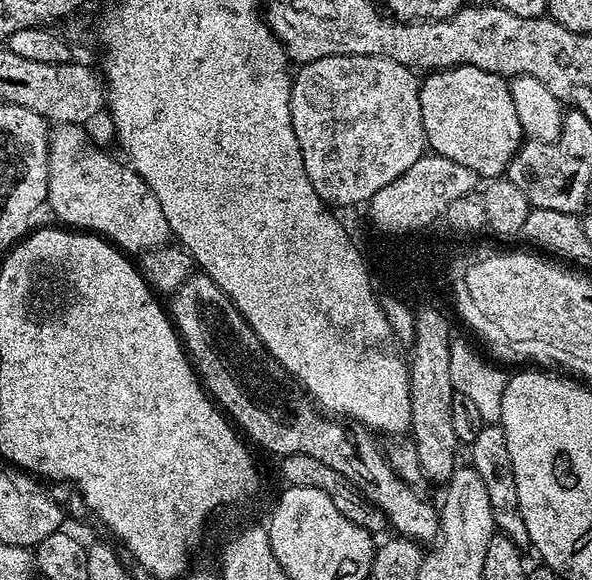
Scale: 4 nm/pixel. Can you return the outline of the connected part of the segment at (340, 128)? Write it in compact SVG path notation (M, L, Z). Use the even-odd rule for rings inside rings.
M332 55L331 57L319 57L310 63L300 64L296 68L295 74L292 76L293 88L291 89L291 125L295 129L295 141L299 141L299 149L303 153L303 169L307 169L307 177L311 177L311 185L315 185L315 193L319 193L319 197L327 205L338 203L341 207L353 207L356 203L361 205L368 204L371 197L375 197L375 193L379 193L379 189L383 189L383 185L391 185L391 181L395 181L395 177L399 177L403 173L407 173L407 169L411 169L411 165L415 165L415 161L419 161L421 156L426 154L427 144L425 141L425 130L423 129L423 113L419 109L419 93L421 92L421 83L416 79L414 68L405 67L399 61L391 61L387 57L371 57L370 55Z

